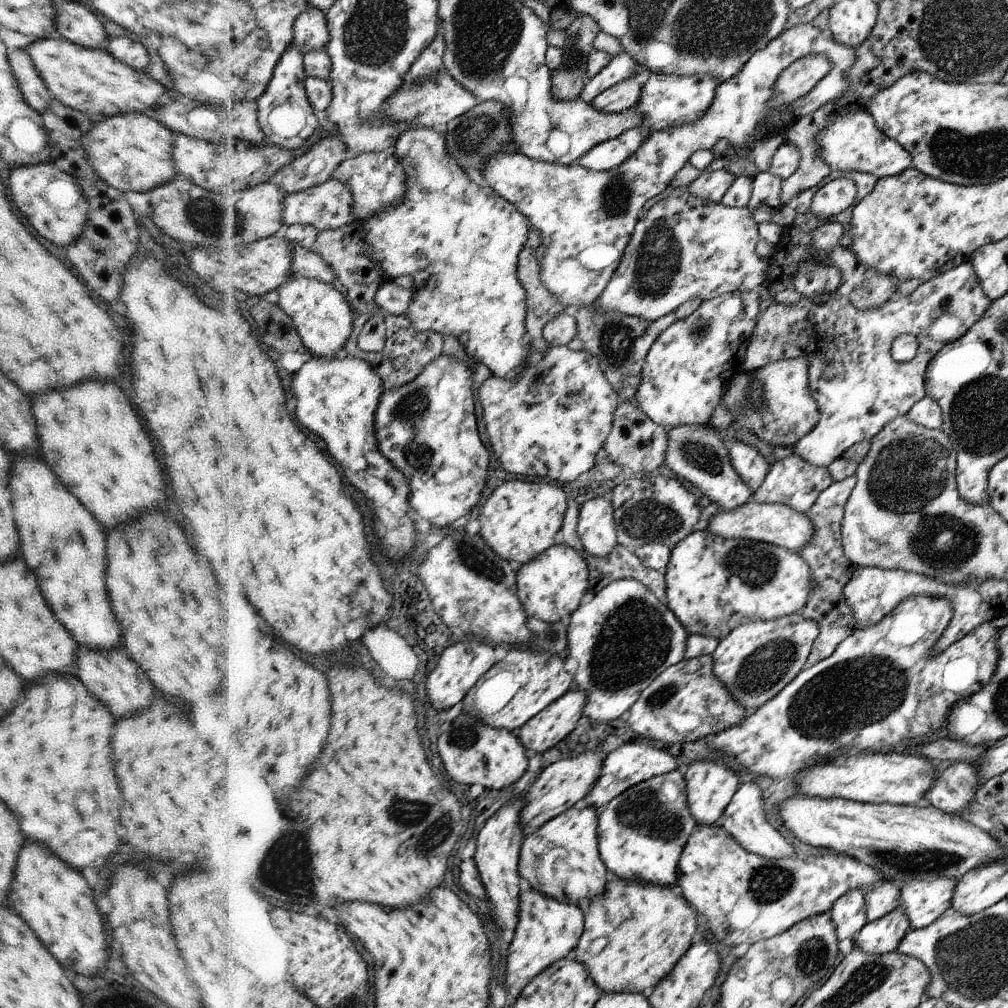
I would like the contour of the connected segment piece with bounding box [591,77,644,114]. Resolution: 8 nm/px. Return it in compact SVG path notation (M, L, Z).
M630 77L619 85L611 86L606 93L599 94L591 103L599 111L618 114L640 102L642 90L644 85L637 82L634 77Z

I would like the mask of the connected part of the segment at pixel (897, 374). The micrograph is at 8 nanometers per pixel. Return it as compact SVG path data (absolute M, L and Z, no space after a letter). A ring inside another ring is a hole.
M970 260L963 261L960 266L941 274L939 277L923 282L911 294L906 296L895 295L894 298L888 299L886 302L883 302L880 306L874 307L873 309L859 309L856 305L853 305L853 302L848 297L838 297L836 294L831 294L830 296L816 301L801 297L796 304L791 305L773 302L766 310L762 310L762 313L759 315L755 330L751 334L750 344L747 346L742 369L753 371L764 365L797 358L803 358L807 363L810 363L810 389L815 397L815 401L819 405L821 417L819 418L819 424L816 425L806 437L798 442L794 452L796 452L800 458L812 463L814 466L830 466L832 462L842 456L847 448L863 440L870 441L872 437L882 432L883 426L886 426L890 421L894 421L895 418L900 415L906 415L919 401L922 401L923 398L927 396L926 372L930 366L930 362L934 360L940 350L943 350L945 346L951 344L951 342L958 341L960 337L963 337L968 332L968 329L970 329L972 325L976 325L980 322L980 320L984 318L984 314L986 314L987 310L990 308L991 302L992 300L983 290L983 285L979 281L978 274ZM902 333L912 333L917 337L917 341L919 342L918 353L916 353L916 356L912 358L911 361L905 363L894 361L890 355L891 342L896 336L900 336Z

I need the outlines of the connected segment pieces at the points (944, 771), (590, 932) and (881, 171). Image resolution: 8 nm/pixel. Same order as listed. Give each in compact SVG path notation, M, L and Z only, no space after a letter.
M956 761L942 762L938 766L922 805L932 805L946 813L965 812L977 795L975 790L981 786L974 765L968 761Z
M609 876L607 890L590 902L588 912L584 913L583 936L579 938L573 956L587 967L593 981L604 993L642 993L646 988L656 988L690 949L696 932L696 914L684 897L676 896L671 889Z
M864 110L837 115L817 133L815 141L820 145L823 162L828 163L832 171L856 171L871 174L879 179L903 173L912 162L911 153L904 150L899 142L884 136L873 116Z

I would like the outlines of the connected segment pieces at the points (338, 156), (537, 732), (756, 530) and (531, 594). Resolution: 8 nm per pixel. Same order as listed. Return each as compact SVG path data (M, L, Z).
M342 136L327 139L314 146L287 168L276 174L269 183L283 186L291 195L303 193L335 178L336 171L348 158L348 145Z
M568 691L535 714L518 732L526 750L541 753L562 743L583 716L584 691Z
M752 498L732 510L721 511L709 518L703 527L708 533L725 539L750 539L756 542L772 543L789 551L797 551L809 543L815 528L806 513L776 503L754 502Z
M552 545L544 554L522 566L518 572L518 595L528 618L538 618L548 625L572 614L580 606L588 590L588 566L576 549L566 545Z

